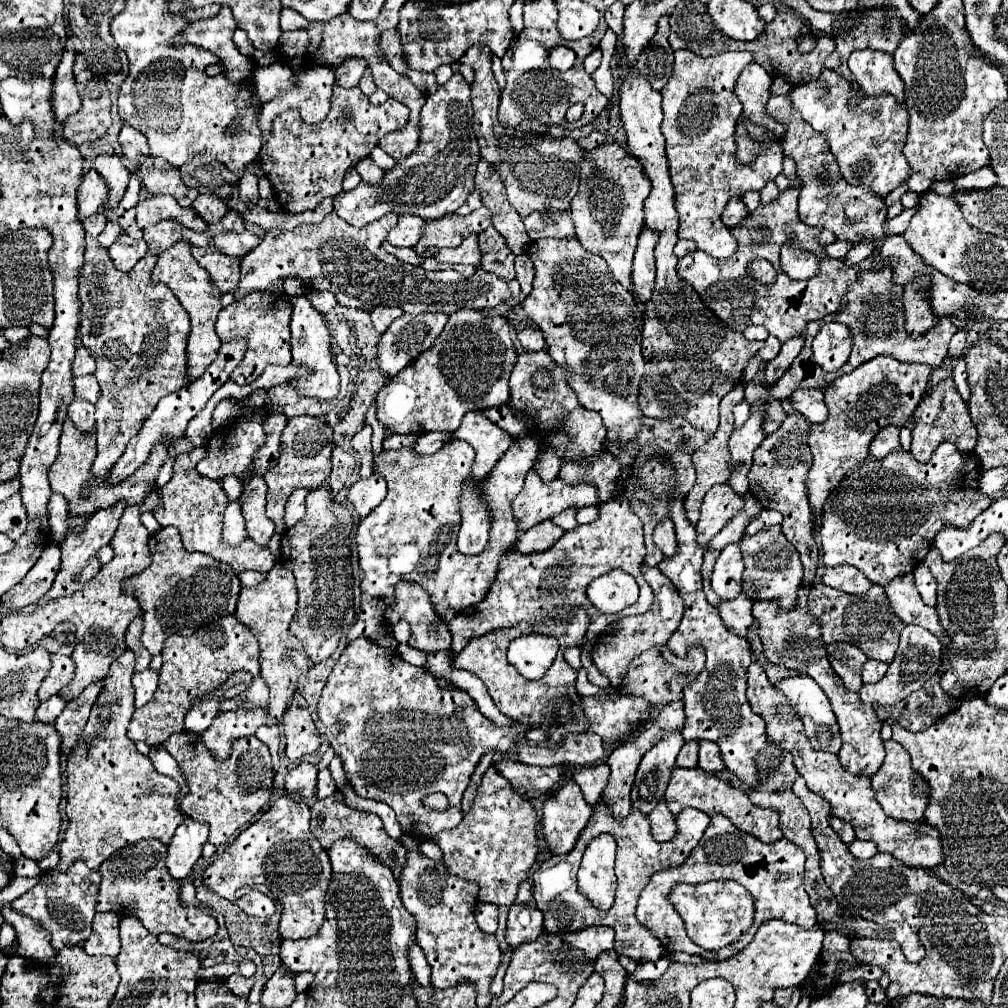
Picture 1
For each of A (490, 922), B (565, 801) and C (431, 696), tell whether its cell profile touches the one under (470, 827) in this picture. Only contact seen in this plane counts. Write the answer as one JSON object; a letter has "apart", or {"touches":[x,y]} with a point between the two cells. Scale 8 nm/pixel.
{"A":{"touches":[487,902]},"B":{"touches":[538,822]},"C":{"touches":[449,828]}}

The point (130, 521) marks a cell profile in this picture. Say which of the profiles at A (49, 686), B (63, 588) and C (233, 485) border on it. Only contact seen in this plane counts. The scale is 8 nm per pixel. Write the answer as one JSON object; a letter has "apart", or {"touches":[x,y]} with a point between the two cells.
{"A":{"touches":[68,683]},"B":{"touches":[73,592]},"C":"apart"}

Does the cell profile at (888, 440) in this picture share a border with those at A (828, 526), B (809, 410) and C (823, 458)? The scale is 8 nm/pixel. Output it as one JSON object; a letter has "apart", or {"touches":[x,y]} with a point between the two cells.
{"A":{"touches":[885,456]},"B":"apart","C":{"touches":[876,435]}}

